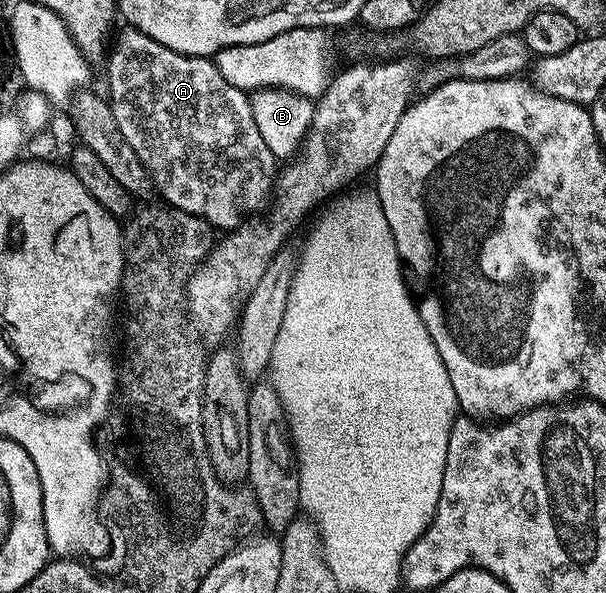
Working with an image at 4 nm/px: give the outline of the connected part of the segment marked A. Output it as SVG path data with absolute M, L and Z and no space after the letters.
M127 25L118 35L115 35L113 46L109 51L106 65L108 64L108 92L107 99L112 108L116 124L120 127L120 132L124 135L124 140L135 149L136 156L144 164L151 177L151 183L160 190L161 199L169 206L180 208L192 215L198 215L205 219L210 225L217 229L231 230L241 225L243 220L251 215L264 200L265 196L271 193L278 171L278 159L274 153L269 151L268 144L261 138L260 128L253 119L252 108L249 95L234 84L229 84L224 76L220 75L220 70L216 68L209 57L192 57L188 54L178 53L153 40L146 33L140 32L132 25Z

